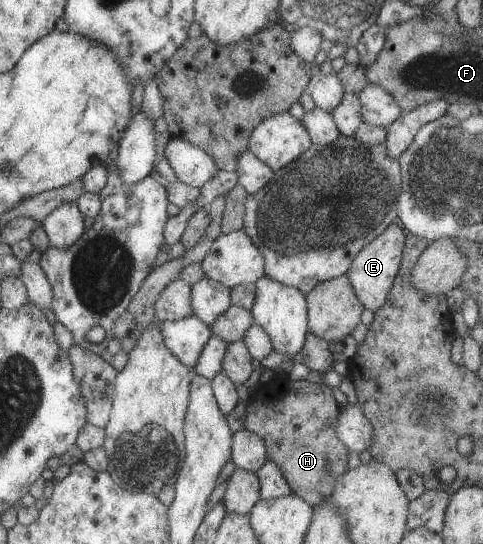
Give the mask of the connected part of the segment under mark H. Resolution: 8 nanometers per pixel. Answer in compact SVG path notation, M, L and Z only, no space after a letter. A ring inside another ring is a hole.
M288 375L274 376L268 383L253 384L253 392L246 401L244 427L256 435L265 445L267 459L273 461L280 469L291 493L301 497L311 507L322 498L328 498L346 466L347 447L335 434L340 406L331 395L330 386L310 382L307 379L292 380Z

